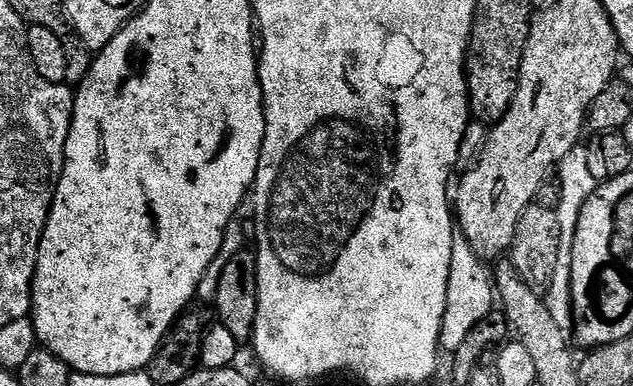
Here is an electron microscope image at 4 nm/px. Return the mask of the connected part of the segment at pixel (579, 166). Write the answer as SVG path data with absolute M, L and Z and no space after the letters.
M579 145L569 151L562 158L556 171L560 179L560 197L556 202L557 219L560 221L560 252L557 257L556 271L552 277L543 299L548 307L548 313L555 319L555 324L564 332L569 332L574 325L574 312L571 305L571 269L572 269L572 247L575 245L576 225L579 224L580 213L588 201L588 197L595 192L600 185L598 180L592 176L588 169L587 146Z

